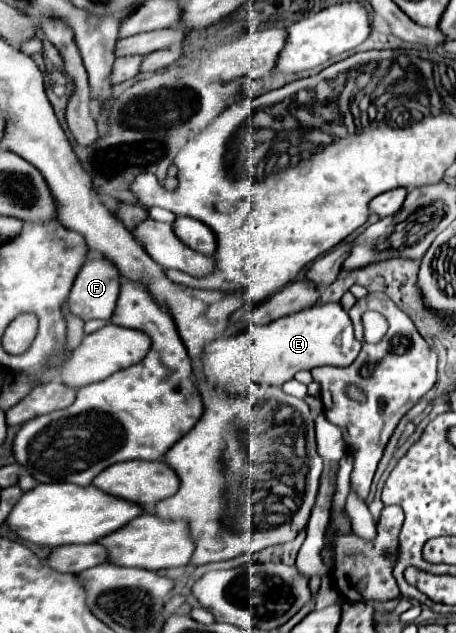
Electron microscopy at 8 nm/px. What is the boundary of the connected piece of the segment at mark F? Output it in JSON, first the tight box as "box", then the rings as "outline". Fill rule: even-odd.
{"box":[68,258,118,320],"outline":[[[108,258],[88,260],[80,268],[68,294],[72,314],[82,320],[108,320],[118,300],[118,276],[116,266]]]}

